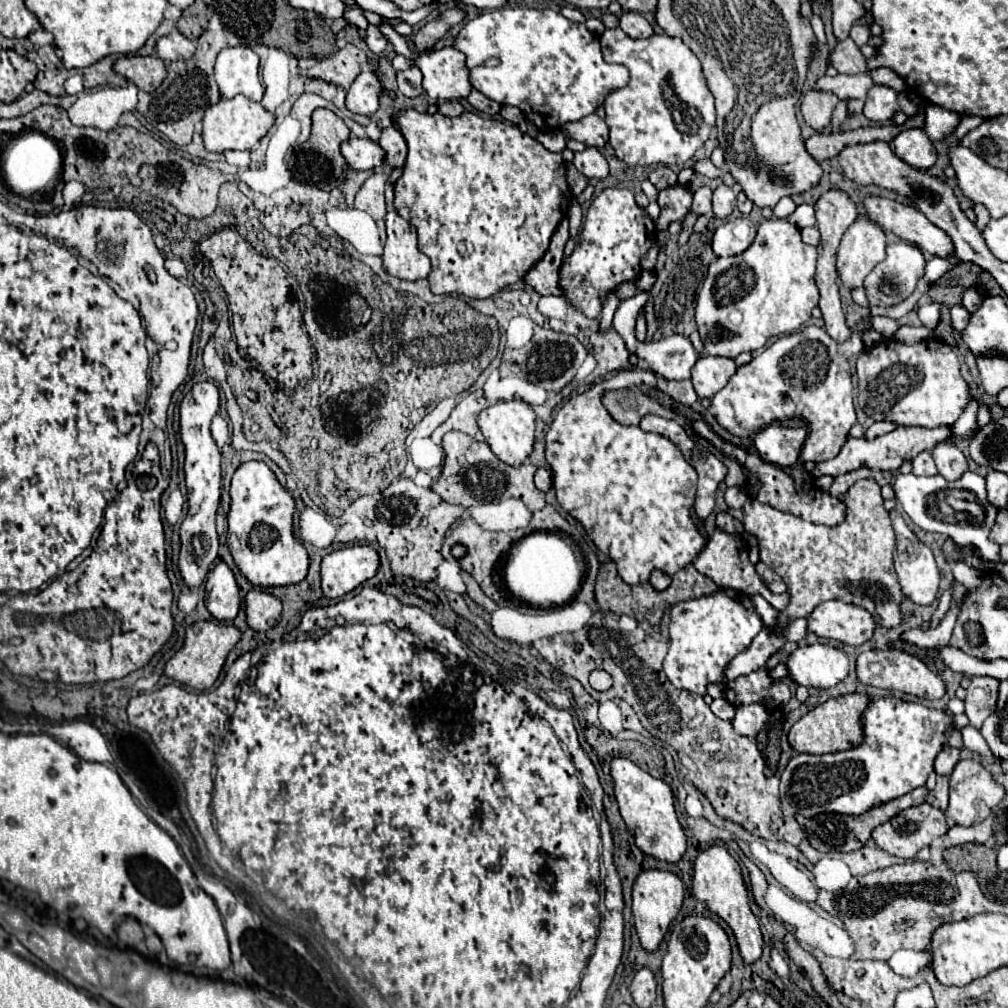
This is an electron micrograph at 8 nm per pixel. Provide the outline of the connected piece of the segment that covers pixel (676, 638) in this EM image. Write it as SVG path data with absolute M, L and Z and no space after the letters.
M719 589L707 597L689 599L673 605L670 609L670 647L663 661L663 671L677 689L705 695L707 685L725 685L725 667L733 655L749 649L753 637L763 629L749 595L733 589Z

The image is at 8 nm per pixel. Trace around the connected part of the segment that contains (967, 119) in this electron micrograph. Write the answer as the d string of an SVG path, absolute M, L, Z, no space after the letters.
M963 116L955 130L955 134L961 140L970 130L978 127L984 120L977 116Z

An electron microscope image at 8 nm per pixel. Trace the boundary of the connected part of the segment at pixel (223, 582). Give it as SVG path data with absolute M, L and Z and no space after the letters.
M217 563L207 575L205 605L209 613L219 621L233 621L241 607L239 585L227 563Z

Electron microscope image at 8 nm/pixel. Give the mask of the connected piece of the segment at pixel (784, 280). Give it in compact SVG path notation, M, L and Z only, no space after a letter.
M767 219L767 221L763 221L763 223L757 227L757 237L755 237L755 241L751 243L751 247L749 247L747 251L743 251L741 255L729 257L729 259L725 259L725 257L715 259L715 261L709 265L705 283L703 283L703 287L701 287L701 291L699 291L699 297L697 297L697 309L695 309L695 319L697 319L697 325L699 325L701 339L703 339L703 355L719 355L719 357L735 359L735 357L741 355L741 353L761 351L771 337L785 335L785 333L795 333L795 331L811 317L811 311L817 307L817 299L821 297L819 291L817 291L815 279L813 279L813 275L815 275L815 265L817 265L817 247L809 247L807 243L803 243L799 229L797 229L793 223L789 223L787 219Z

